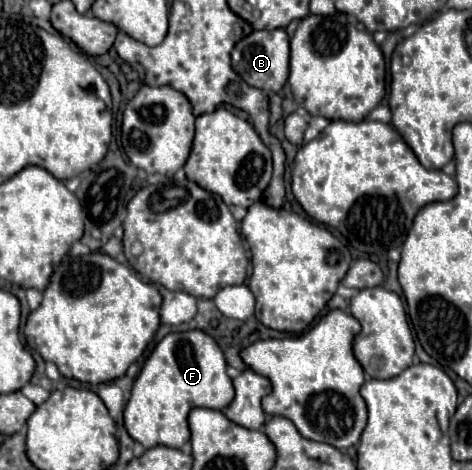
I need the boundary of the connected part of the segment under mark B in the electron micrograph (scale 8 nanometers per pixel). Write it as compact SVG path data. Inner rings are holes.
M282 28L254 30L250 36L242 38L232 50L232 68L250 86L264 92L280 92L288 80L288 54L288 34Z

